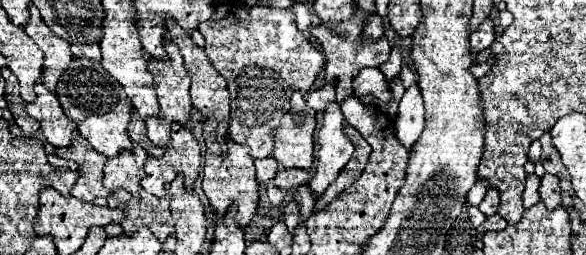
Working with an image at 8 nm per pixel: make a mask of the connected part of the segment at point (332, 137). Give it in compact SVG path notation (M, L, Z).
M330 103L324 113L324 123L318 131L320 151L318 151L316 173L314 173L312 181L308 183L308 189L314 199L318 199L318 195L324 193L324 189L328 189L328 185L332 185L332 181L338 177L338 173L344 169L344 165L348 163L348 159L354 153L352 141L342 133L344 125L346 125L346 121L342 117L340 105Z

